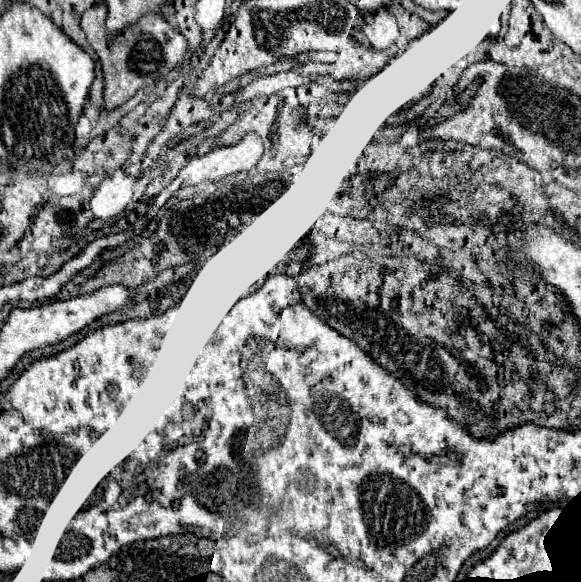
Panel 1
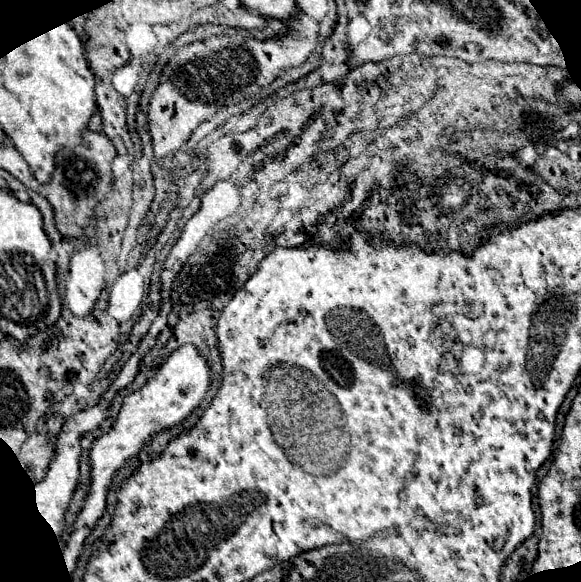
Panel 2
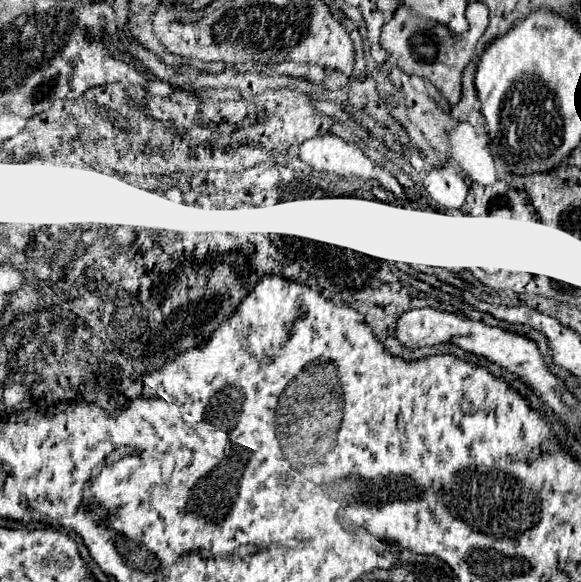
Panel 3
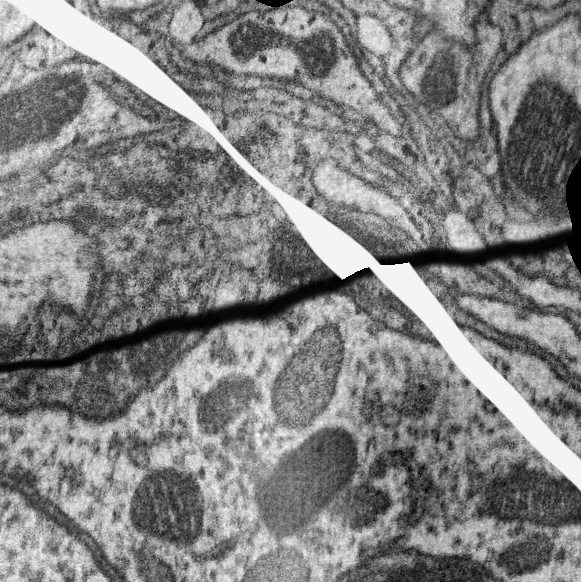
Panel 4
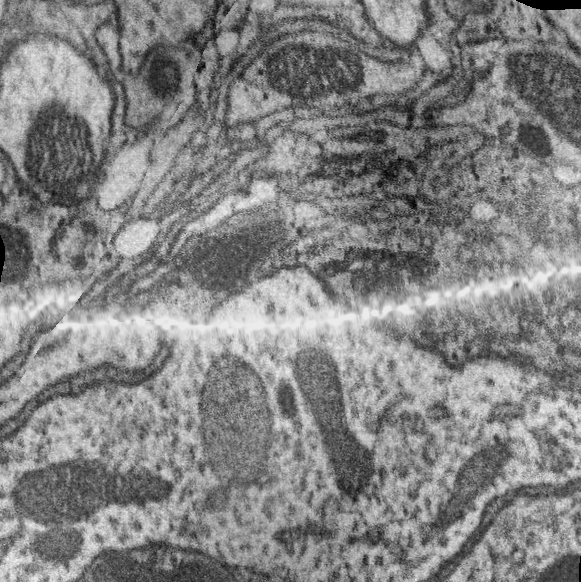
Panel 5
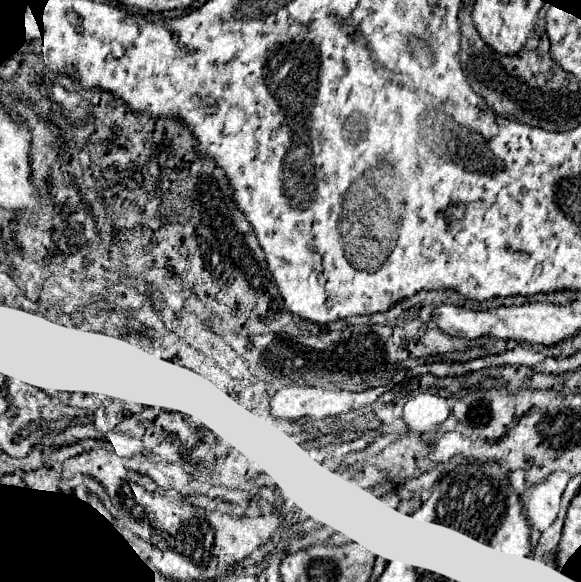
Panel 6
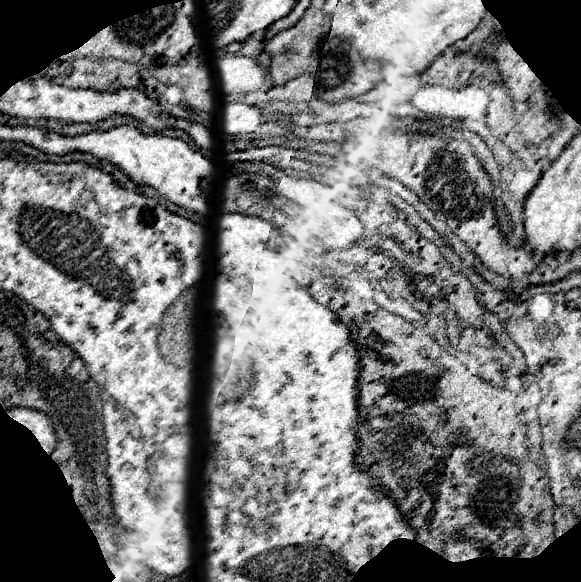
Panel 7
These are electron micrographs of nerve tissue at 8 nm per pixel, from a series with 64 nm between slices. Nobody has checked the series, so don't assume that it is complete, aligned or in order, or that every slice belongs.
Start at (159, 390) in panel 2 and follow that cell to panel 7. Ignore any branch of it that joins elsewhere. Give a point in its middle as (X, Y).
(174, 169)

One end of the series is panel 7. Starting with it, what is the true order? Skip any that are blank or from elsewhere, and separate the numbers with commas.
7, 2, 5, 3, 6, 1, 4

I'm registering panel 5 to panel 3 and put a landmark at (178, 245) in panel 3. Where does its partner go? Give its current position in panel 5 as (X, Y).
(389, 249)

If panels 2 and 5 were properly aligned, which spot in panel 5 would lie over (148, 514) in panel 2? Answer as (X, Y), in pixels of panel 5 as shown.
(51, 448)

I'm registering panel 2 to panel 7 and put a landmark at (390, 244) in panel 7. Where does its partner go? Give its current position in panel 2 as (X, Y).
(257, 154)

